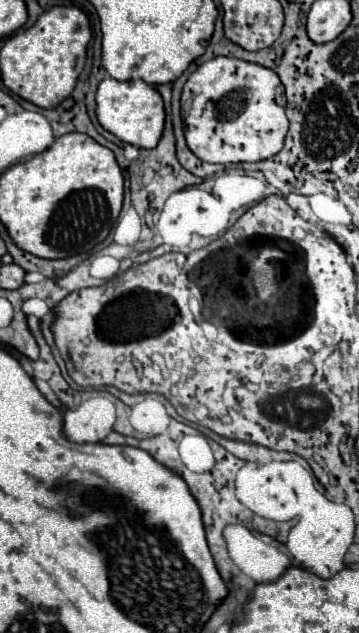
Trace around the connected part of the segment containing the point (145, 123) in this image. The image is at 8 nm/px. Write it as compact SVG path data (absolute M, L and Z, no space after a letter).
M105 78L101 80L97 90L97 120L105 130L115 134L121 142L133 144L137 148L155 148L165 128L163 98L155 90L155 86L143 80L119 82L113 78Z

